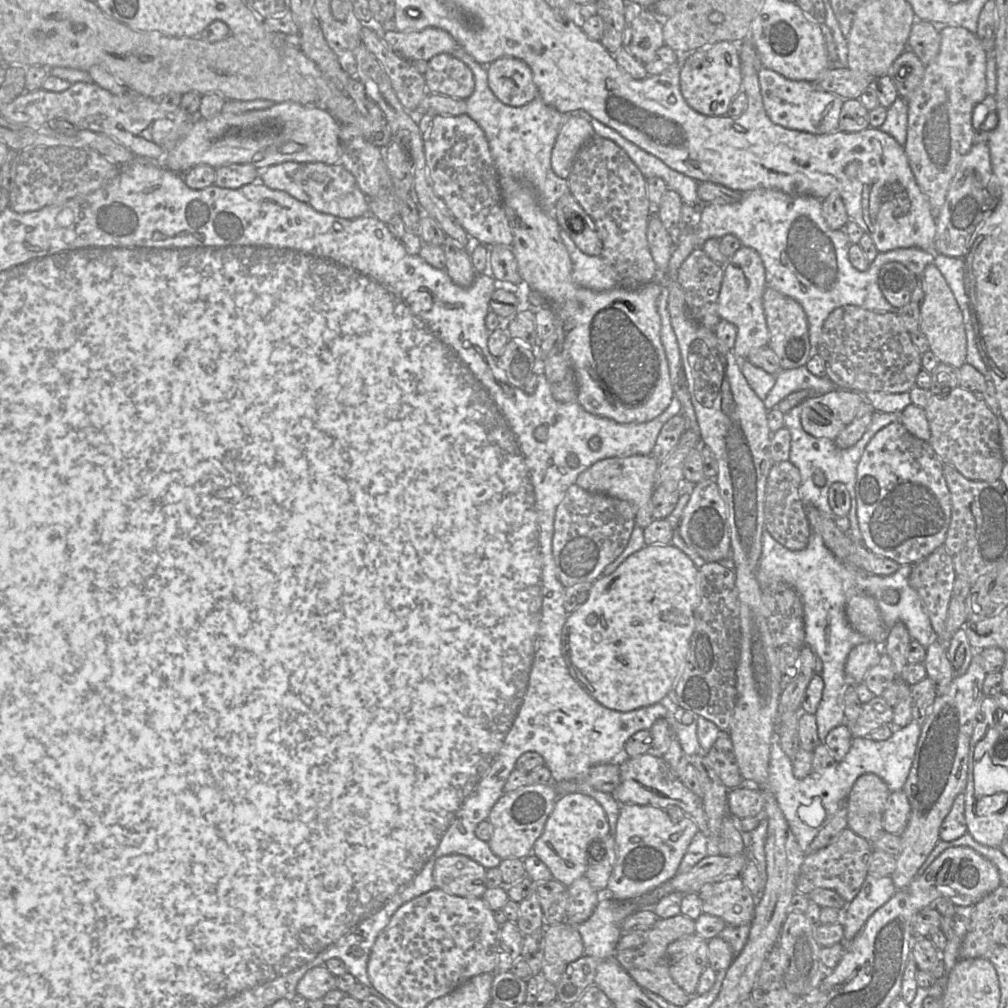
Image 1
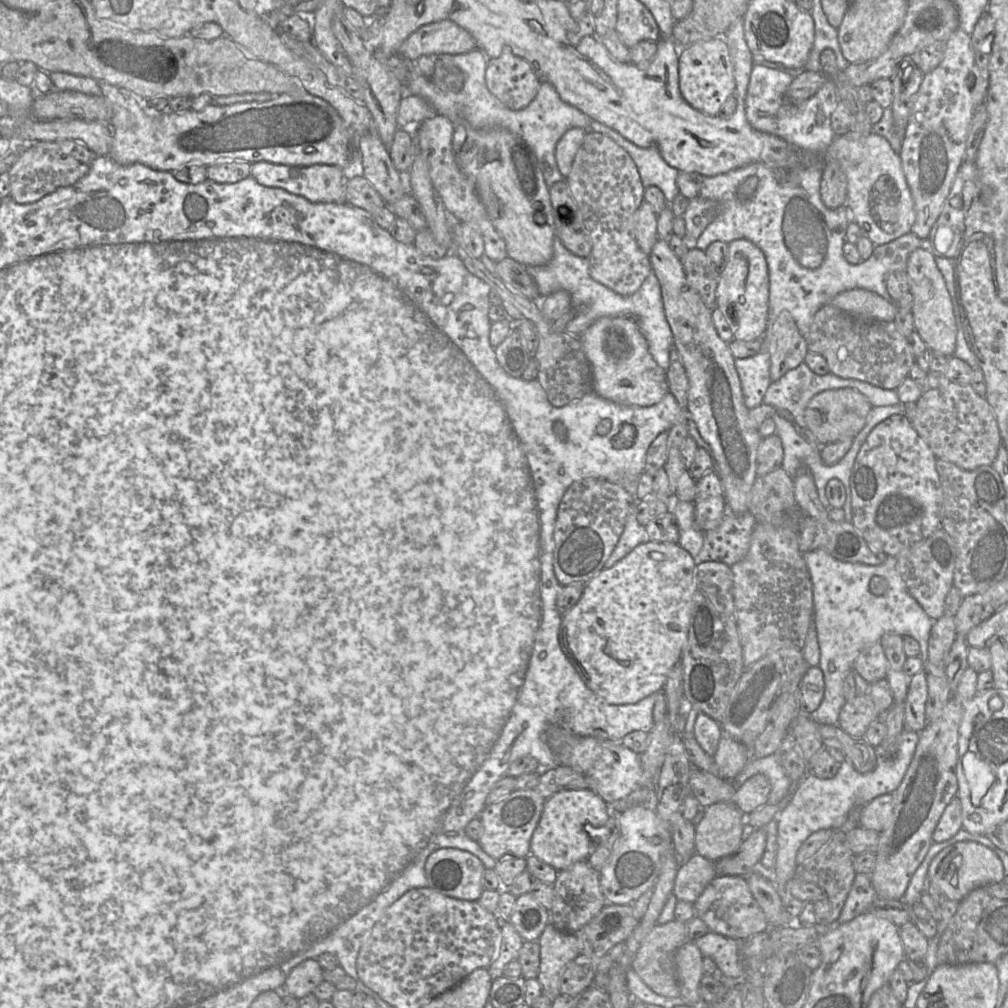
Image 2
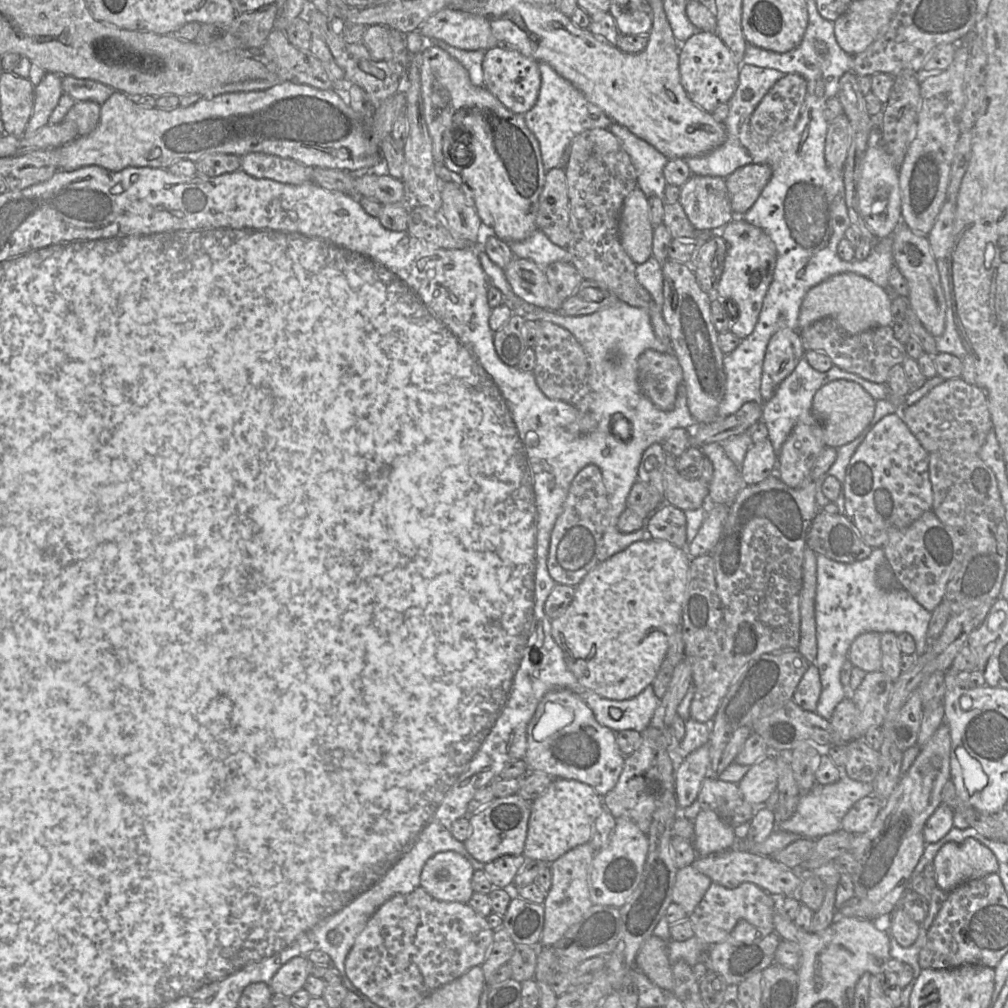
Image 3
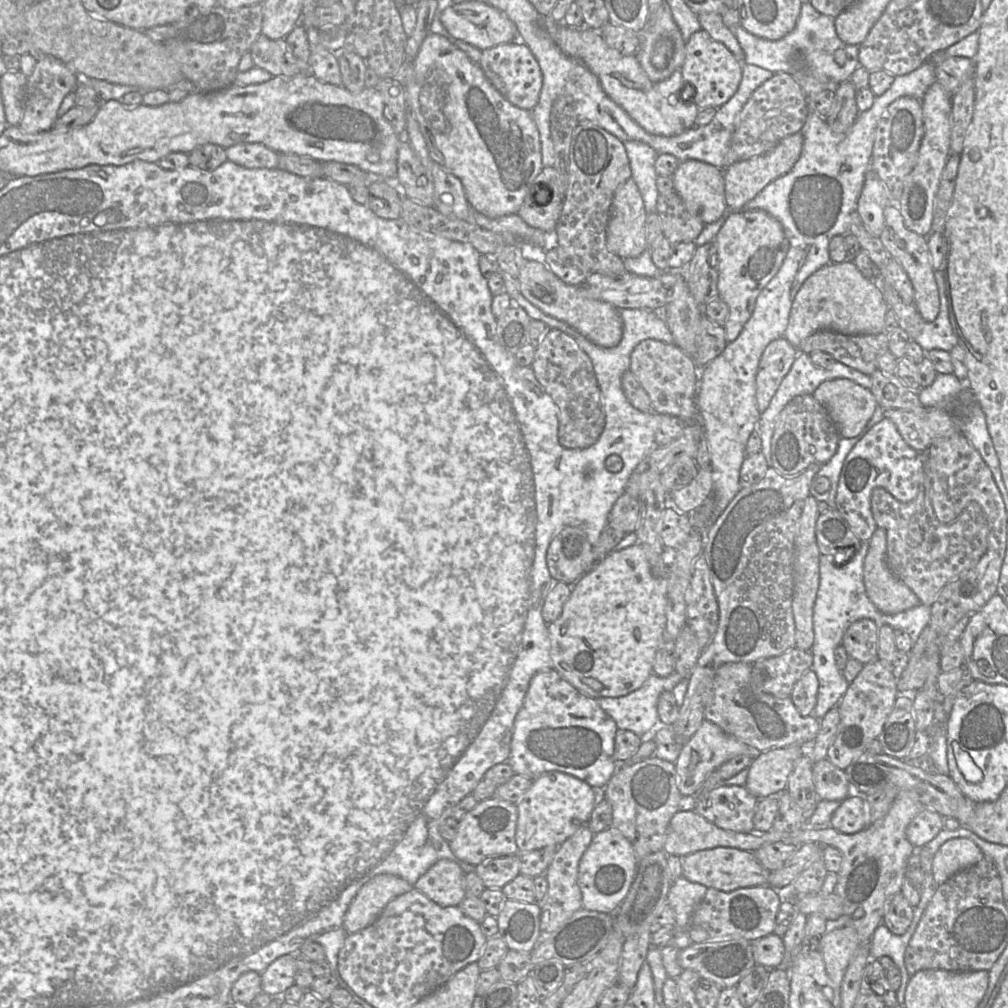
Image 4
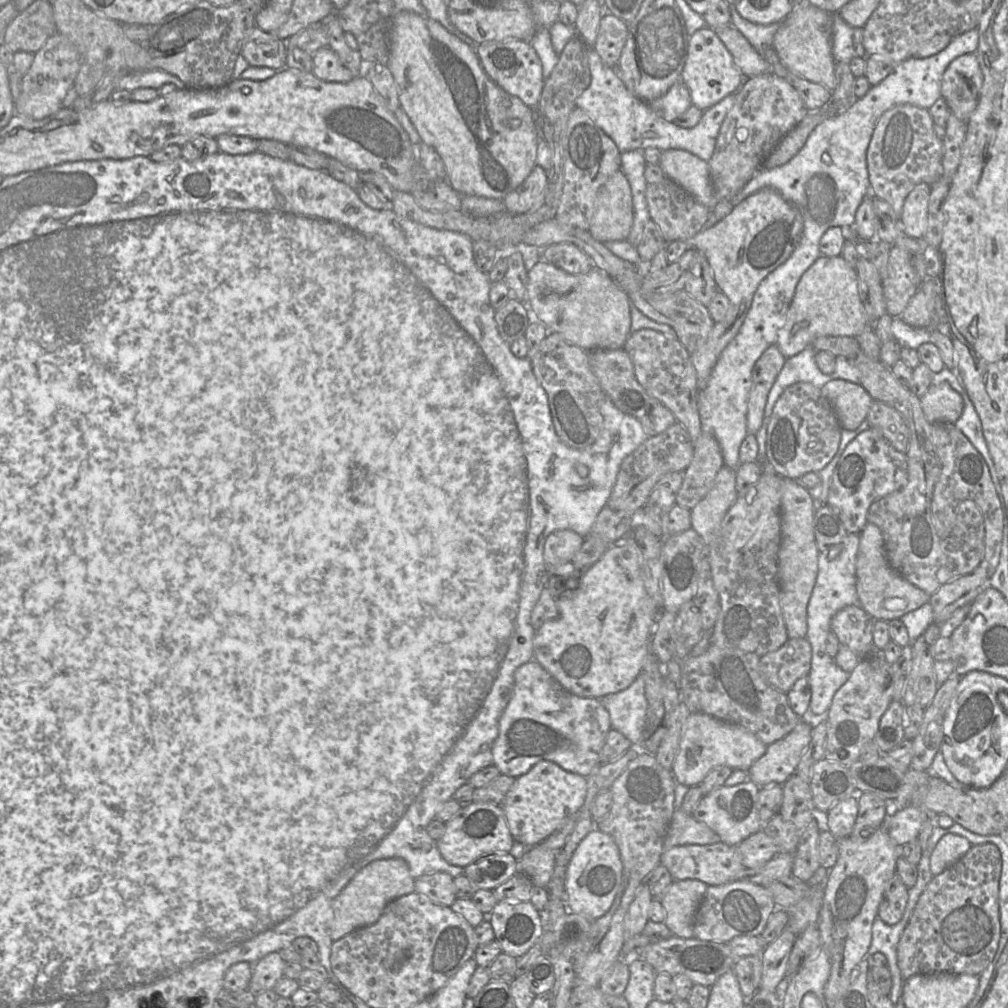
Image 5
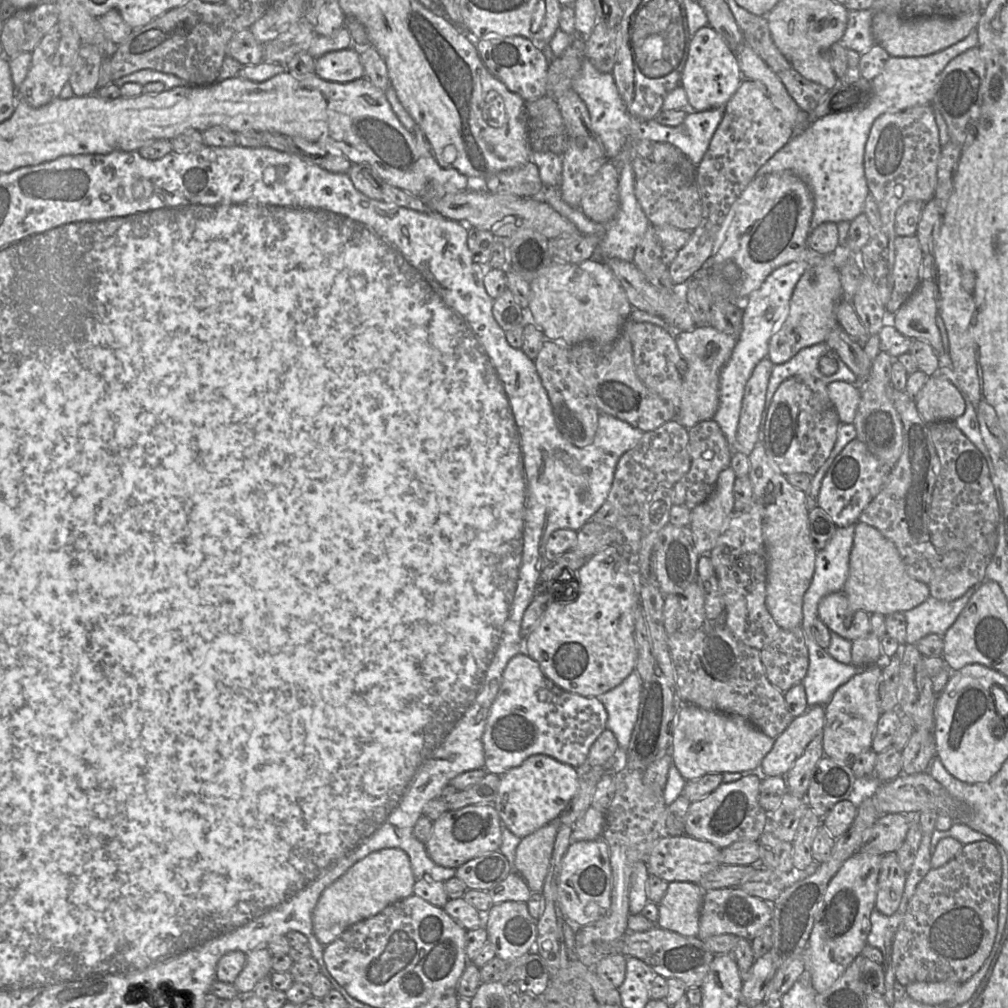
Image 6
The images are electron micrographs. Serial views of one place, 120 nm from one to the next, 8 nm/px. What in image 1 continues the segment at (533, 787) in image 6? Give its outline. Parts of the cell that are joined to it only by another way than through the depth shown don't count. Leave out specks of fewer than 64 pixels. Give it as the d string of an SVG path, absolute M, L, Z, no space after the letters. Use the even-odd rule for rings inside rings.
M571 792L560 795L555 801L553 811L542 834L535 841L532 853L549 868L553 879L568 887L586 874L590 844L608 835L610 827L603 807L586 794Z

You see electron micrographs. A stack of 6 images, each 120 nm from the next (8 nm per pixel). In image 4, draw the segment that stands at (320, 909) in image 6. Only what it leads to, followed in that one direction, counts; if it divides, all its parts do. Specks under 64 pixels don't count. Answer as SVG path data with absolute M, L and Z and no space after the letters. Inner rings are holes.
M380 874L367 881L352 900L345 918L347 934L356 933L371 925L394 898L414 887L403 878Z

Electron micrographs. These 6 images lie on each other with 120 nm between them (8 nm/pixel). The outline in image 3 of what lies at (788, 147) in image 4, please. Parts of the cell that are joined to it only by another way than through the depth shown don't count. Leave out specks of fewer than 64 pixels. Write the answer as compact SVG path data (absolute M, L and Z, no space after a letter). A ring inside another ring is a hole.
M748 164L726 177L731 208L735 216L742 216L753 206L771 176L772 169L769 165Z

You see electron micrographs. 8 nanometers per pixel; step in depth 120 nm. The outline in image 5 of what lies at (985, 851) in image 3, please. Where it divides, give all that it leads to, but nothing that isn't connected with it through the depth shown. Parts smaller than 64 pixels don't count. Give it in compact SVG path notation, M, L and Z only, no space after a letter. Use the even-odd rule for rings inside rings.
M944 835L936 844L930 856L930 870L933 876L939 875L946 868L956 863L972 844L963 836Z

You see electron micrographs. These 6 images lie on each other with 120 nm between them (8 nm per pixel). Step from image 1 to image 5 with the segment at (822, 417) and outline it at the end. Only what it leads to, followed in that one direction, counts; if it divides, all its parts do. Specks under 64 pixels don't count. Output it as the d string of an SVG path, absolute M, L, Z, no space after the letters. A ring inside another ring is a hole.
M835 379L821 391L833 405L842 429L856 430L867 418L873 399L861 384Z

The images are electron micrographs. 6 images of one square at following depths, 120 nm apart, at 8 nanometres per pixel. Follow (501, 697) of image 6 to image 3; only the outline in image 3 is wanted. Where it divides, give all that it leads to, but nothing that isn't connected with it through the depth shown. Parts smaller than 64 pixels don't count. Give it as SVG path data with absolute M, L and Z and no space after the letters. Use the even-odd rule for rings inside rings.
M567 689L548 692L537 706L527 727L527 751L523 758L528 772L543 772L554 778L577 780L591 786L601 797L611 791L623 770L625 757L618 745L616 733L599 724L592 709L576 693ZM549 702L558 703L573 713L573 721L545 739L535 738L533 731Z

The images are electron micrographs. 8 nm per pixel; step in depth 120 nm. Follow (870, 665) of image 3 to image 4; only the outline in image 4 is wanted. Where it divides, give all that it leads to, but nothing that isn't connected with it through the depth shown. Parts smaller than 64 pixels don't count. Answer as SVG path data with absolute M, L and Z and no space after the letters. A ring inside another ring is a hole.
M864 618L852 623L842 640L849 657L863 664L878 660L878 632L879 627L871 619Z

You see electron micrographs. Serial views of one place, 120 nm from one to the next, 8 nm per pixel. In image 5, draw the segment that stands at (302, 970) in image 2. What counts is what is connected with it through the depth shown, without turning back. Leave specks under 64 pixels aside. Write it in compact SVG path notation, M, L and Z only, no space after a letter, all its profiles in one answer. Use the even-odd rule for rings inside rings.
M272 952L253 965L253 972L248 989L254 993L273 989L279 979L284 977L285 961L278 952Z

